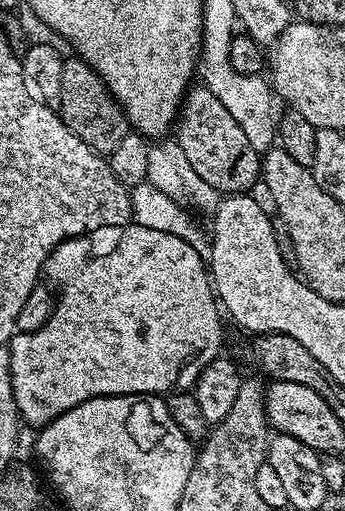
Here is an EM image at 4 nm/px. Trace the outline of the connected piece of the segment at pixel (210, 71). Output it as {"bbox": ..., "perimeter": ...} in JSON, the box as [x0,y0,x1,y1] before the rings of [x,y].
{"bbox":[198,40,277,152],"perimeter":[[[227,40],[205,41],[200,48],[198,74],[199,77],[204,77],[201,78],[203,86],[214,92],[218,100],[222,100],[226,112],[230,112],[230,116],[234,116],[238,123],[238,128],[246,132],[246,140],[250,140],[251,146],[261,152],[273,149],[277,141],[277,119],[274,116],[272,118],[274,91],[269,79],[258,74],[234,72],[234,64],[230,64],[230,44]]]}

